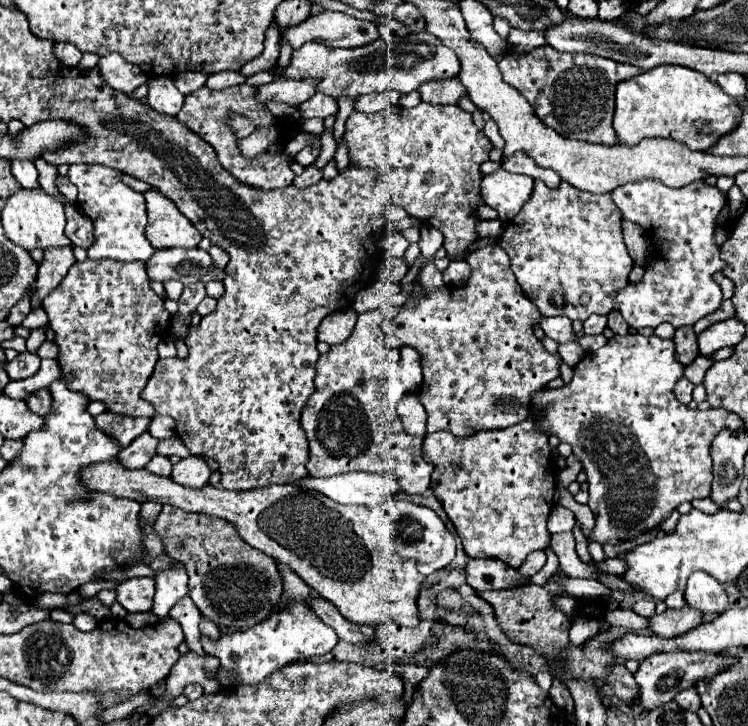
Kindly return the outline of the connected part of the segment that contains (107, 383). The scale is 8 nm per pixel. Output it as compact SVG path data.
M76 261L62 283L48 293L48 297L44 297L42 307L50 317L54 343L60 349L58 365L62 367L62 373L68 373L68 383L72 389L78 393L88 393L90 401L102 401L112 413L126 417L154 417L154 407L140 397L140 391L154 371L158 361L156 347L168 337L172 317L164 309L164 299L150 289L144 261Z

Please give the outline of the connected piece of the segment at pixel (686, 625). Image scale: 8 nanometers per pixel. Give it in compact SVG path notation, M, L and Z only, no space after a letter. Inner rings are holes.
M688 605L680 609L666 609L662 615L654 615L648 619L650 629L660 637L680 637L680 633L688 633L688 629L696 629L702 625L702 613Z

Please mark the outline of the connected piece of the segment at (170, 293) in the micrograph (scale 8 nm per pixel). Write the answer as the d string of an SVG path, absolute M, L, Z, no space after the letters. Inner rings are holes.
M166 281L166 283L164 283L166 297L168 297L168 299L172 299L172 301L178 301L178 299L180 299L182 289L184 289L184 285L180 285L178 281Z

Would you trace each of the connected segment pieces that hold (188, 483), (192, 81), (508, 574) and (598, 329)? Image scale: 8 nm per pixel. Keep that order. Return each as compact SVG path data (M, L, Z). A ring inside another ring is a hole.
M196 455L182 459L180 463L174 465L174 471L172 471L172 479L190 489L204 489L210 483L210 475L212 471L206 465L206 461Z
M186 71L186 73L180 73L180 75L174 79L174 85L176 85L176 89L178 89L182 95L188 95L188 93L192 93L194 89L200 89L206 79L208 79L208 75L204 75L204 73Z
M470 559L464 567L466 583L476 591L488 589L510 589L518 587L526 577L518 573L518 569L510 569L506 563L496 559Z
M590 315L584 321L584 333L586 335L600 335L606 327L606 317L604 315Z

